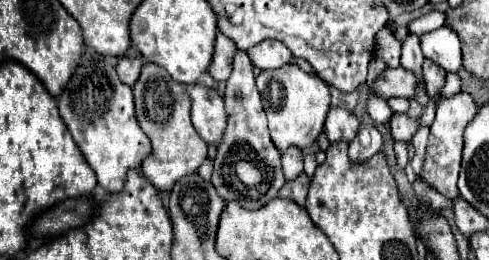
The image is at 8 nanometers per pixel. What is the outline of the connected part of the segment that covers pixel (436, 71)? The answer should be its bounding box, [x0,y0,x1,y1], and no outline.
[422,59,446,97]

